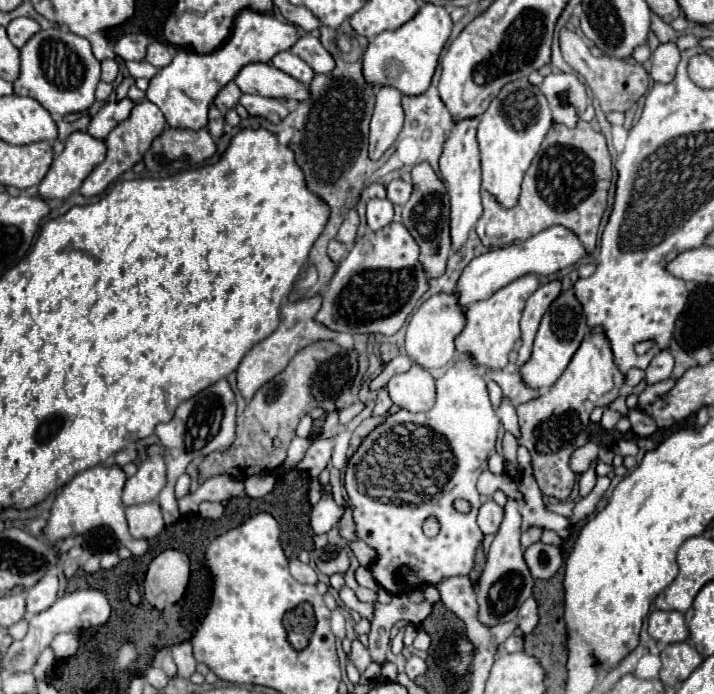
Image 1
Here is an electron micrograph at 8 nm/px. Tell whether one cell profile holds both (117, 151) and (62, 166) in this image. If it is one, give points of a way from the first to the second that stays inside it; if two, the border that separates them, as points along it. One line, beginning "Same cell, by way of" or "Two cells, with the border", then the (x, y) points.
Two cells, with the border (79, 191), (80, 186), (92, 173), (92, 170), (106, 159), (108, 145), (105, 139)

